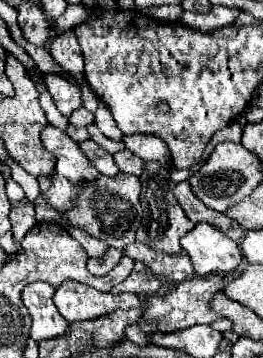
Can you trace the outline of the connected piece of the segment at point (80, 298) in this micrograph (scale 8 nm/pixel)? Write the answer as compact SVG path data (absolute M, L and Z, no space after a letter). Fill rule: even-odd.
M64 281L54 295L54 305L64 315L68 323L84 321L84 319L96 319L102 317L114 309L132 309L140 307L140 299L136 293L102 293L94 287L76 283L76 281Z

